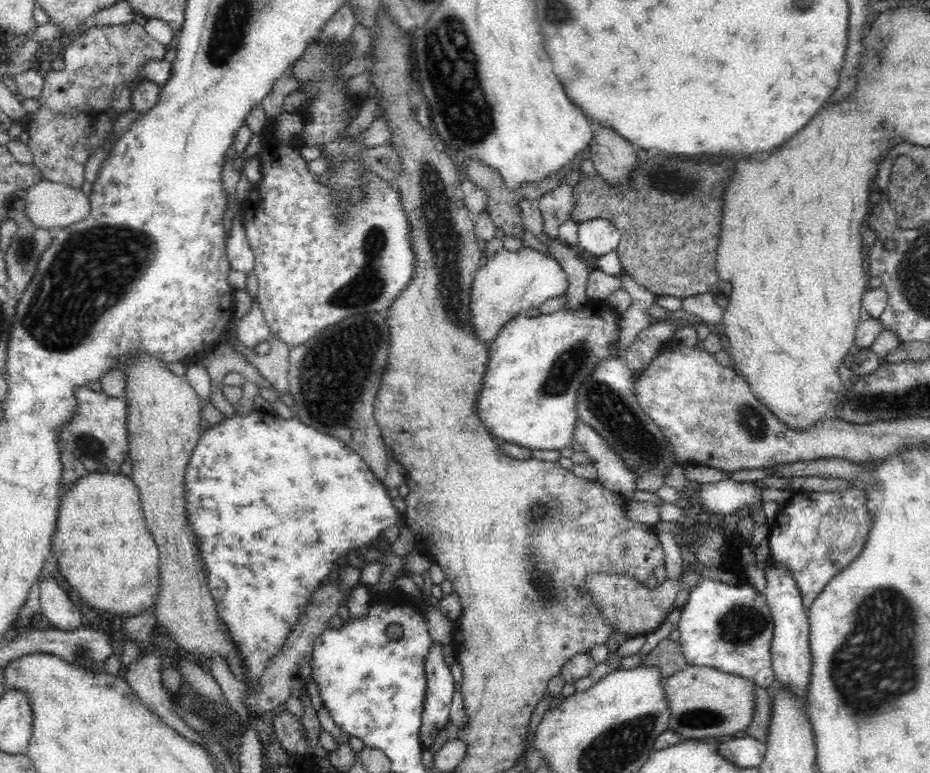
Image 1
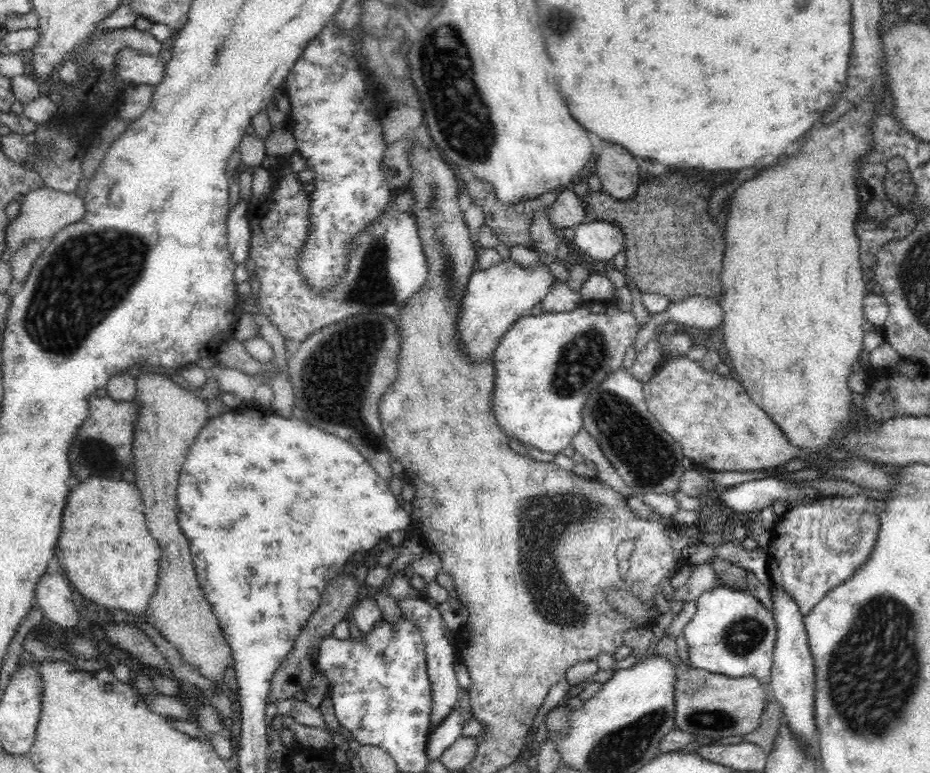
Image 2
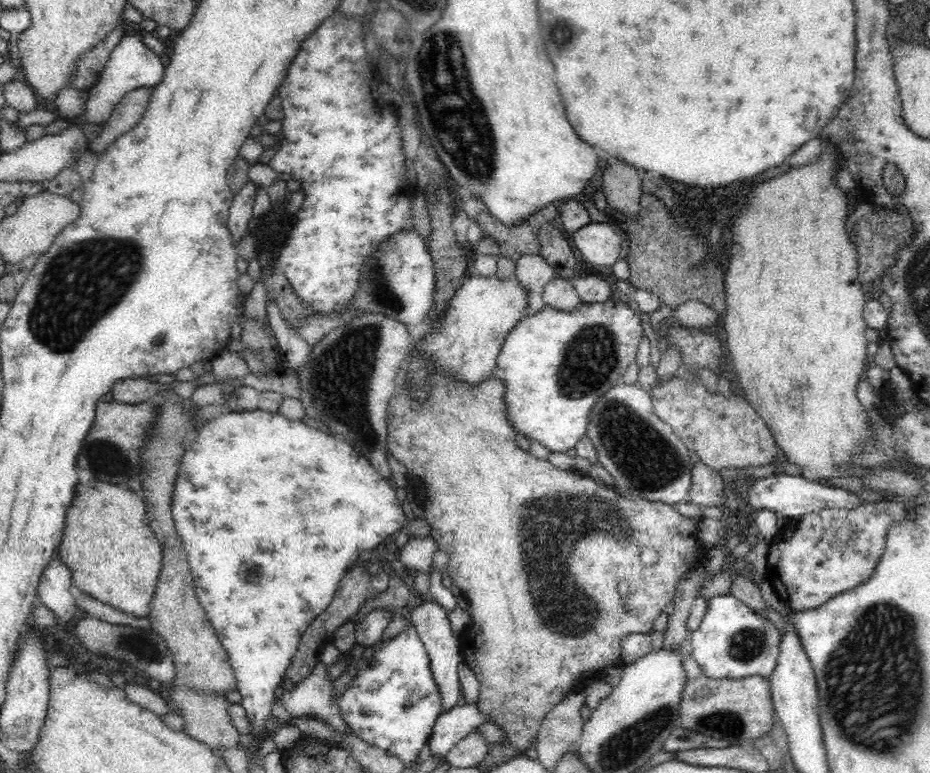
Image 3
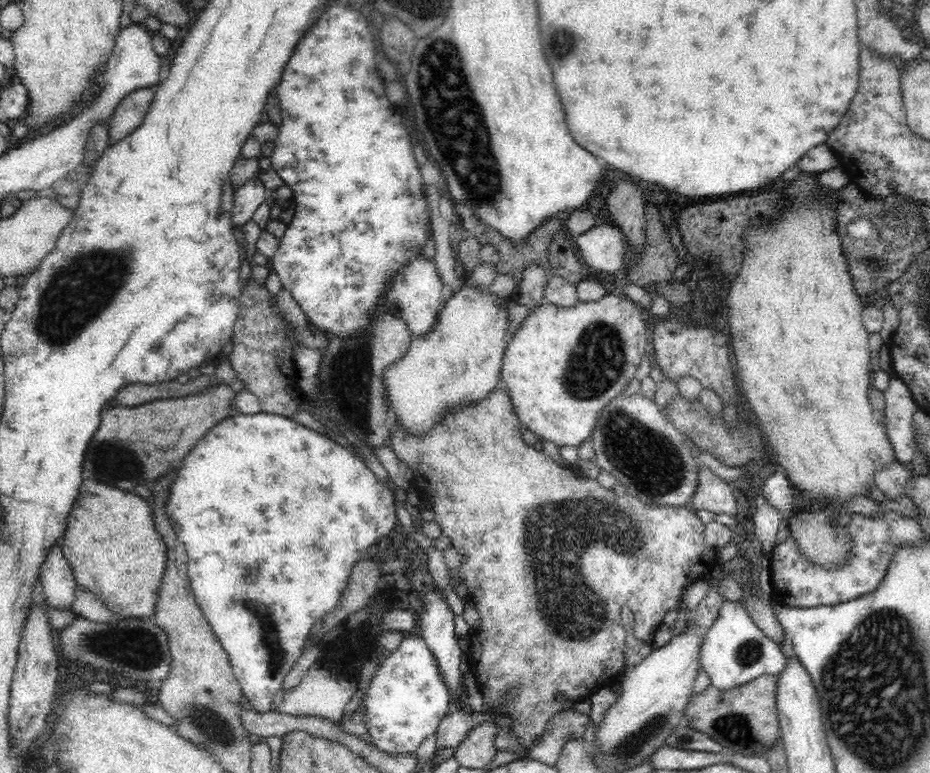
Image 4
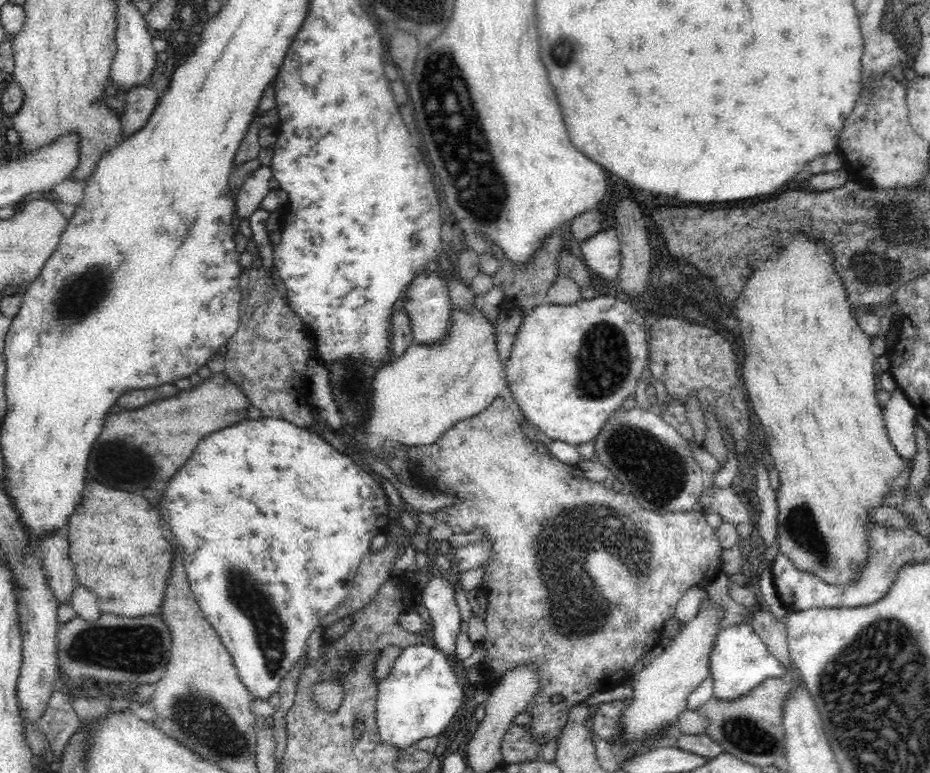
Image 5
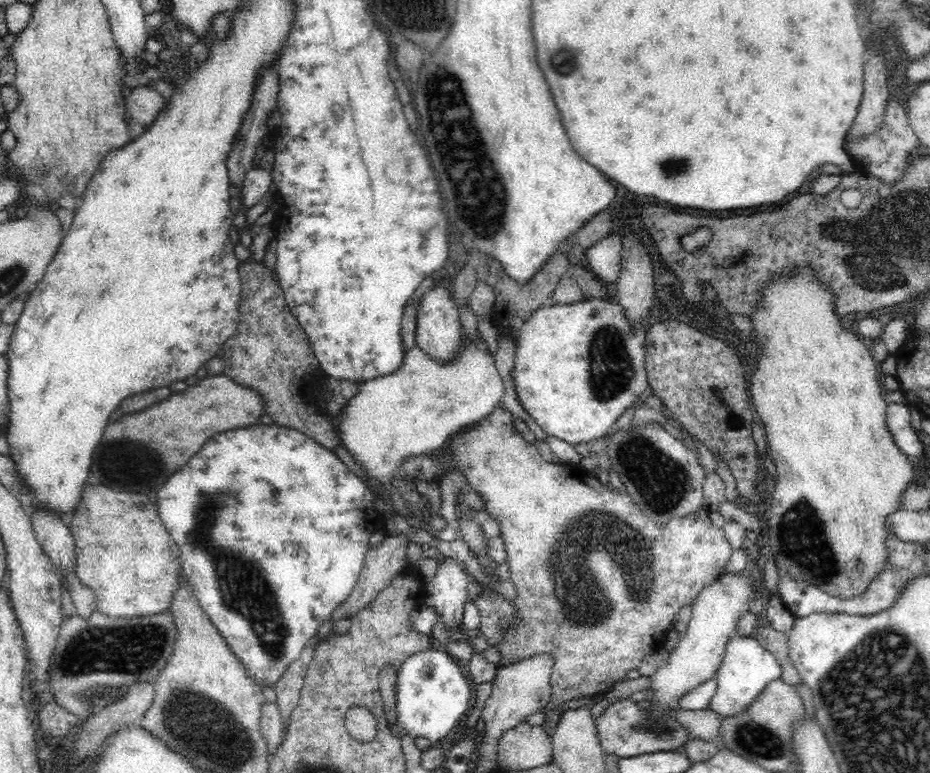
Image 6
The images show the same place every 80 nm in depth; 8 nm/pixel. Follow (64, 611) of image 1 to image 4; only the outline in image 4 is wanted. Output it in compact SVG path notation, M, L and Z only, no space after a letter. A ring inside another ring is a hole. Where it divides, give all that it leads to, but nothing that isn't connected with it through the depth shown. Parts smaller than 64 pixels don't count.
M61 541L48 546L46 554L44 563L40 566L44 597L50 607L68 610L74 600L77 582L64 557Z

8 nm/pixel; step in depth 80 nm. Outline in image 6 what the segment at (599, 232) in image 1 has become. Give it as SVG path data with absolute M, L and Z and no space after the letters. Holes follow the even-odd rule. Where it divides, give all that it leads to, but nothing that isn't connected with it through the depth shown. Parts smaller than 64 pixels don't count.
M612 233L586 251L589 263L603 283L617 283L622 268L623 244L620 235Z

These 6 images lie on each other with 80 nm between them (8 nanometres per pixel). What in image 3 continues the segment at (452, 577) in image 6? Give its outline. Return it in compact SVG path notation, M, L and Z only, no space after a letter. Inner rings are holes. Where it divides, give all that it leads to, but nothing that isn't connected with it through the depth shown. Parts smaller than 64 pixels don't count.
M433 598L430 602L421 604L411 612L412 624L427 650L430 668L442 695L442 708L446 711L455 707L458 701L463 700L460 678L458 677L458 666L460 666L460 662L463 662L463 654L460 651L463 640L454 637L447 613L447 610Z

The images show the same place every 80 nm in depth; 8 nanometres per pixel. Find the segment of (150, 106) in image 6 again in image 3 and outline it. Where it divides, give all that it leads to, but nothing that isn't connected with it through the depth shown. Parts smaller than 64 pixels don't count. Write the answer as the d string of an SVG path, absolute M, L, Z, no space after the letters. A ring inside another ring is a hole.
M144 87L124 95L107 122L102 124L103 130L100 137L90 144L92 152L103 153L107 146L110 146L126 131L132 130L142 120L152 91L152 87Z

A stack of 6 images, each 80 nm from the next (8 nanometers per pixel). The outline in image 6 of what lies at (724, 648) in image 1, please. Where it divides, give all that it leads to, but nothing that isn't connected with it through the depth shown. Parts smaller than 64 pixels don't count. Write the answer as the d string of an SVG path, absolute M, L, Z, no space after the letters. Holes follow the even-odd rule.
M754 635L732 637L727 644L726 654L716 673L717 691L708 708L720 718L739 717L757 700L758 695L772 682L780 679L780 665L766 651Z

